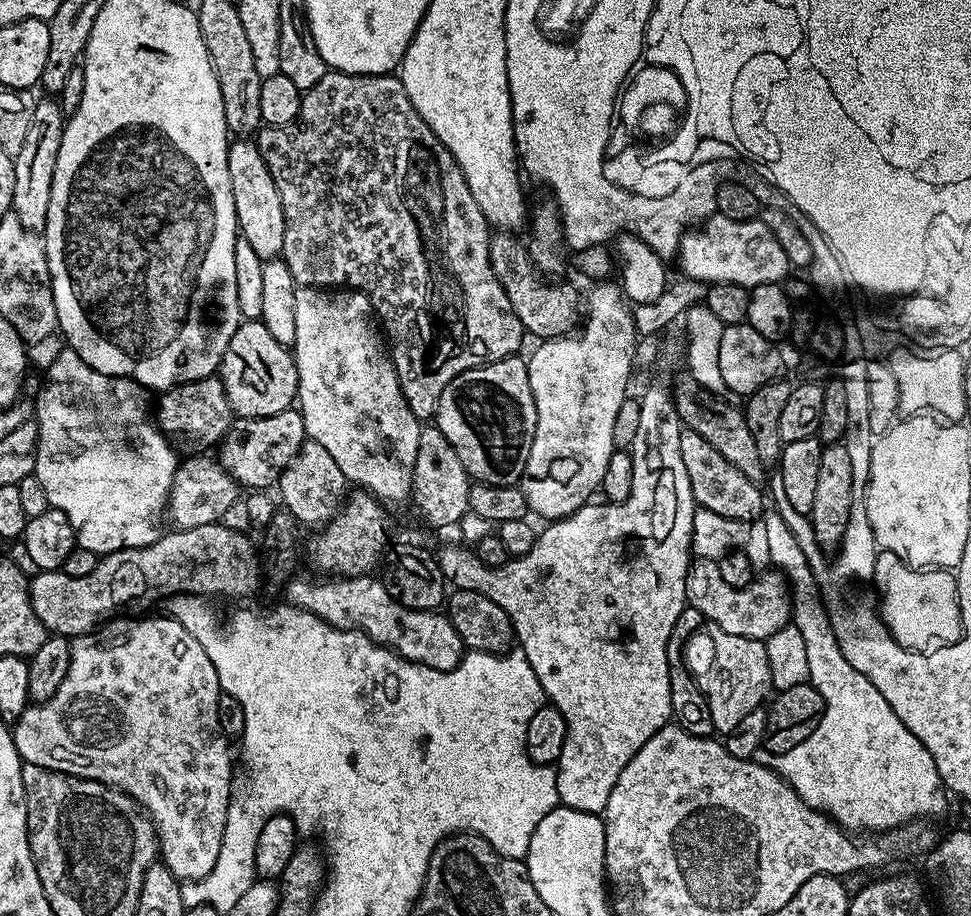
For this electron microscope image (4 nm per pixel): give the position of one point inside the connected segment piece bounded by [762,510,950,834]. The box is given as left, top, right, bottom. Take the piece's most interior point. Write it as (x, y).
(861, 767)

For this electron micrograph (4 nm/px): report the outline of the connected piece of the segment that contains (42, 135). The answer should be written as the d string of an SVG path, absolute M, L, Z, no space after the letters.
M40 98L34 106L30 121L30 131L22 150L14 157L14 215L32 232L43 233L46 214L50 210L50 186L54 186L54 166L58 166L58 150L62 147L62 134L66 123L66 113L60 109L59 99Z

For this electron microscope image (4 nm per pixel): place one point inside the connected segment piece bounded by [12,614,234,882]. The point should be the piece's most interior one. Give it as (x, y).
(139, 709)

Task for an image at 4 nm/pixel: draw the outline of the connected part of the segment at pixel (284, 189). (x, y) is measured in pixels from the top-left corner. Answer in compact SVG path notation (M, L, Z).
M329 70L318 81L318 86L301 95L300 113L293 124L281 128L261 127L254 142L260 147L262 158L270 170L270 178L274 178L274 186L278 186L278 198L282 198L282 214L286 218L286 242L282 259L294 282L301 288L355 290L368 295L373 313L382 321L382 332L390 349L392 364L396 367L396 377L402 386L406 406L410 406L417 420L428 422L435 417L442 390L446 390L446 386L458 378L458 374L483 364L492 364L507 356L515 356L521 351L520 343L526 339L526 333L518 314L514 314L510 306L510 298L506 298L506 290L492 269L488 249L489 222L478 202L474 202L474 194L470 194L470 186L450 150L442 146L434 130L430 130L430 126L426 126L424 119L416 113L416 107L410 102L399 75L351 76L348 72Z

